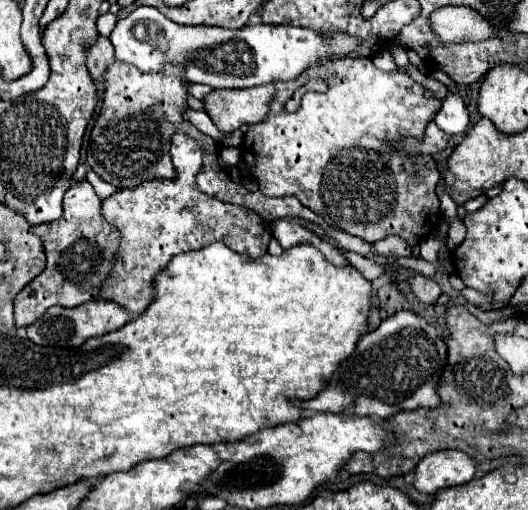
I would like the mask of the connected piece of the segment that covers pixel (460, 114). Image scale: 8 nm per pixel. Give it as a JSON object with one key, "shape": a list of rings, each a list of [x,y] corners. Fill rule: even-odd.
{"shape":[[[449,93],[443,99],[443,105],[435,117],[435,123],[439,129],[443,129],[451,137],[465,133],[467,123],[469,123],[469,115],[463,105],[463,99],[457,93]]]}

